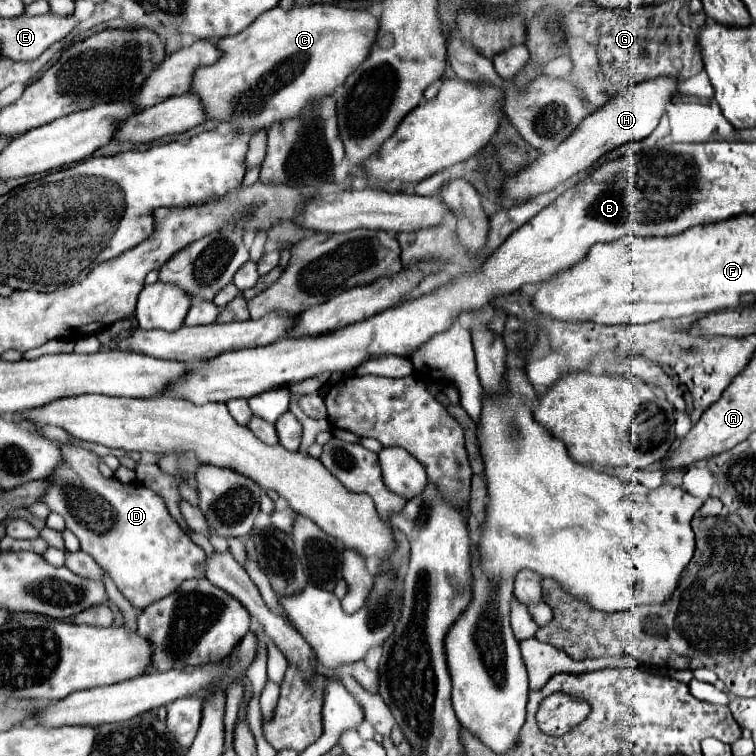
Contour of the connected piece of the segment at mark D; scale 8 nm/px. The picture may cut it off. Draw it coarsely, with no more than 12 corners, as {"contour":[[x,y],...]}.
{"contour":[[66,443],[42,501],[136,607],[206,577],[144,485]]}

